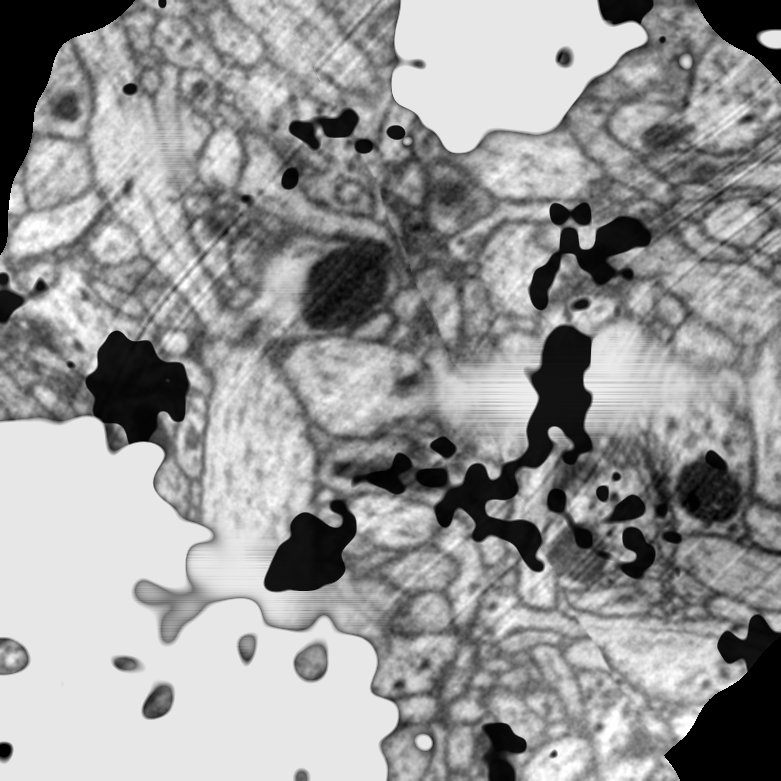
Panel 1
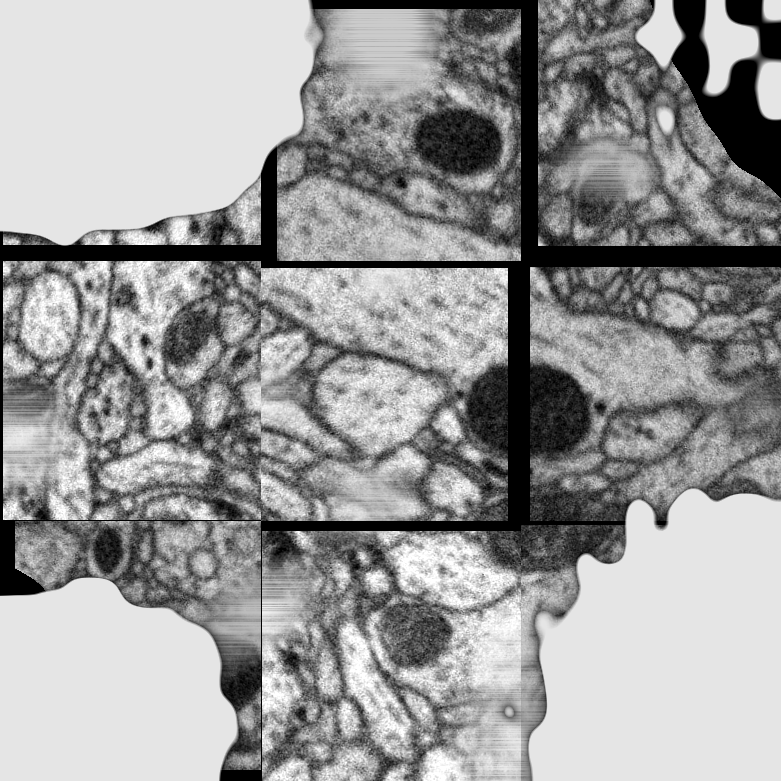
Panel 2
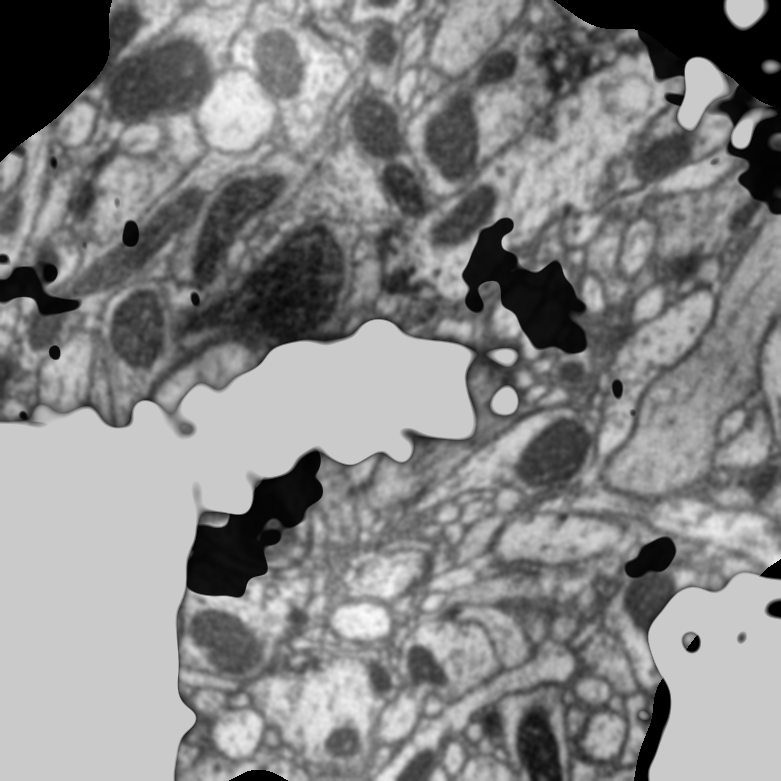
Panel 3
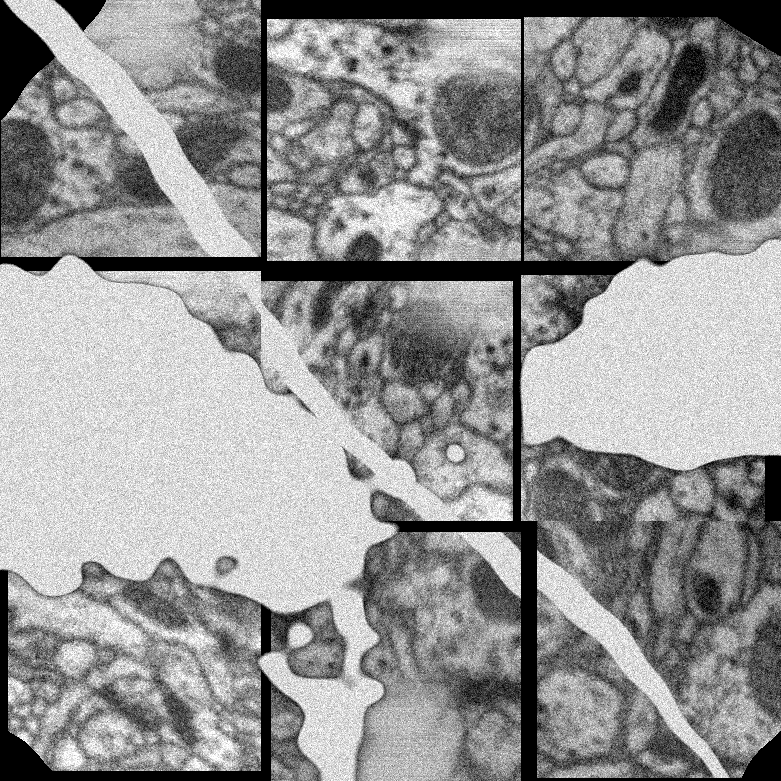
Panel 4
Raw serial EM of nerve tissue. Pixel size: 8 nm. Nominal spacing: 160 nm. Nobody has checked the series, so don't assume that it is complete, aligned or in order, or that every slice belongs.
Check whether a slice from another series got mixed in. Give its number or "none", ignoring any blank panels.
3

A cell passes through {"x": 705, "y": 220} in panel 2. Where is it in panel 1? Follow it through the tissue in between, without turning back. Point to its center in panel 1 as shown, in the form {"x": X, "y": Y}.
{"x": 35, "y": 233}

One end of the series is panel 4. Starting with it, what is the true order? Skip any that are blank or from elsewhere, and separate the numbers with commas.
4, 1, 2

